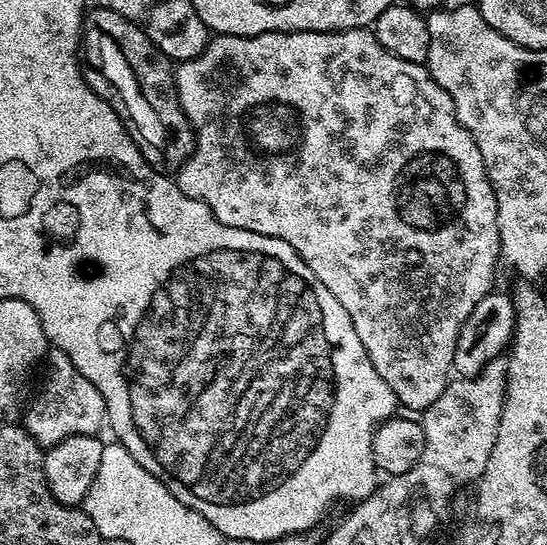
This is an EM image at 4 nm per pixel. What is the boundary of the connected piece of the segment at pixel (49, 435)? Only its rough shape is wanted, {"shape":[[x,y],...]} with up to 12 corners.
{"shape":[[51,348],[24,428],[49,447],[97,434],[100,391]]}

